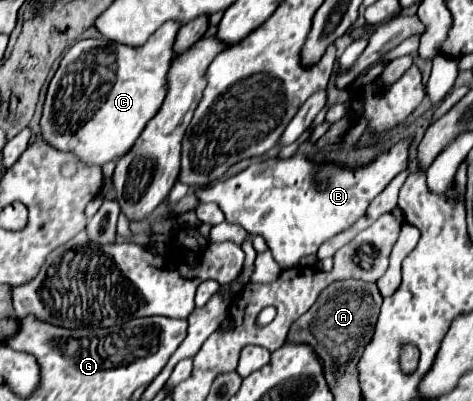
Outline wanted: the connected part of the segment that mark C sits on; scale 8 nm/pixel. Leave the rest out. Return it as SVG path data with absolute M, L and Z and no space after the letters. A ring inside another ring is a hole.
M167 21L141 47L119 45L105 37L77 41L65 53L59 69L55 71L49 83L43 105L43 117L41 117L41 137L57 151L71 151L79 159L83 159L83 163L91 163L91 165L105 165L125 155L133 147L135 139L141 135L147 121L157 113L157 109L163 103L165 75L173 59L171 47L177 31L179 31L179 23Z

